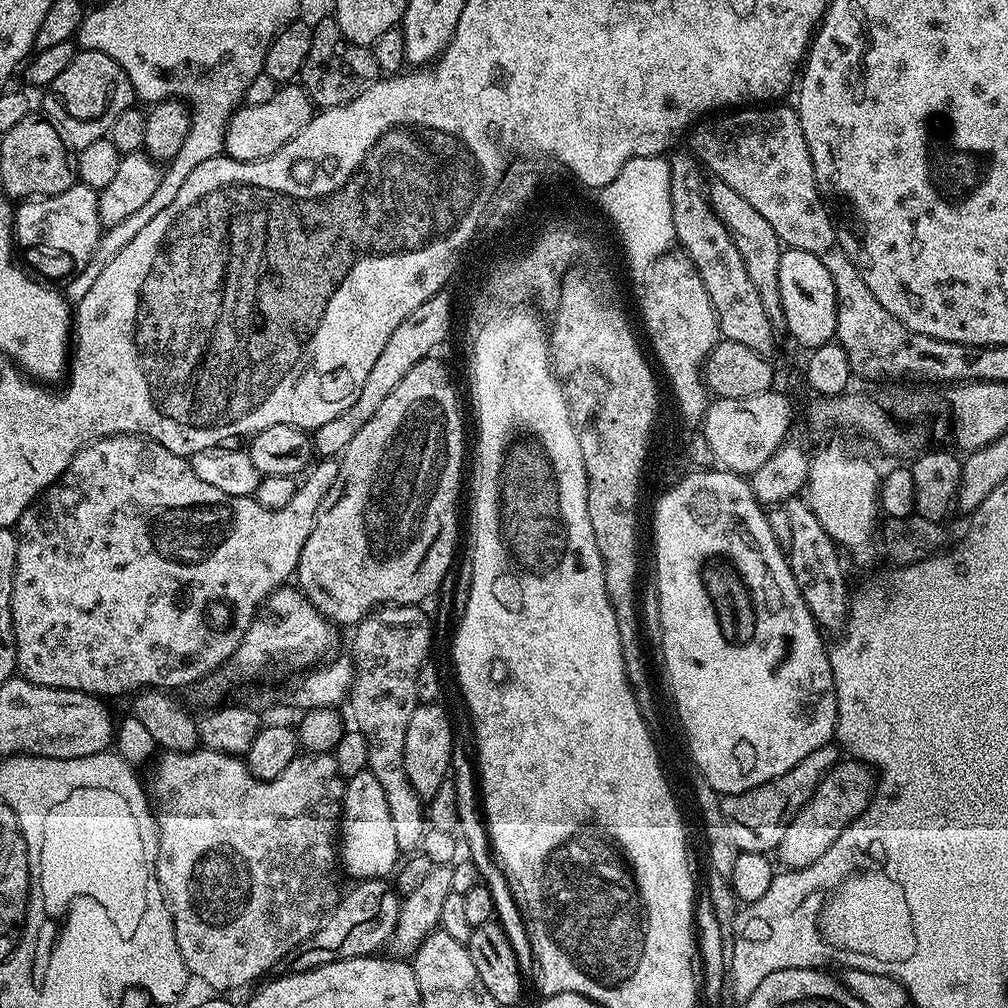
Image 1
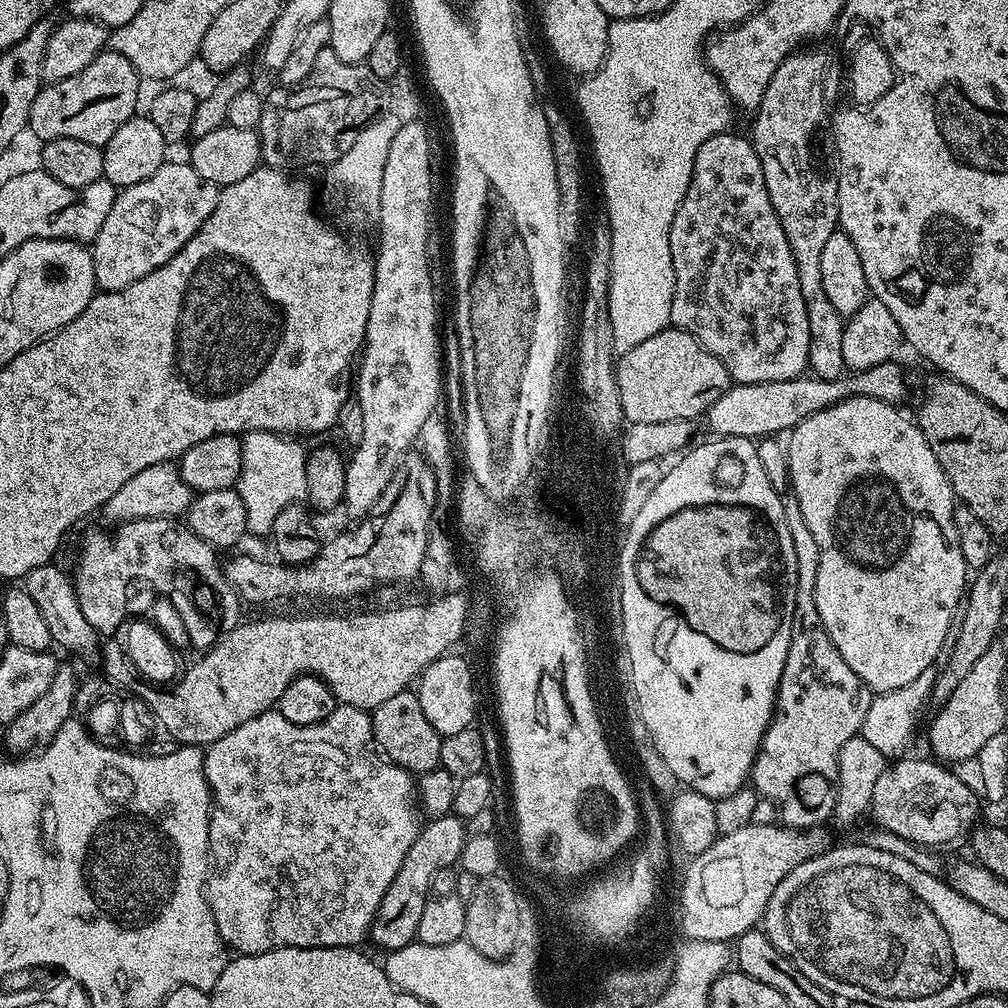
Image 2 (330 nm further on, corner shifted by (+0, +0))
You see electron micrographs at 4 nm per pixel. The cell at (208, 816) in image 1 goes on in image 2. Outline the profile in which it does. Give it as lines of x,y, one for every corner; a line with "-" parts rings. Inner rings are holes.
340,704
332,713
317,724
298,726
286,722
282,714
269,710
242,722
230,734
207,745
204,752
204,777
212,793
212,816
208,819
208,850
210,875
206,885
208,905
214,914
218,934
233,953
253,956
275,948
350,948
369,935
372,919
378,906
390,890
390,882
398,874
410,846
414,846
422,820
416,817
418,800
414,795
414,776
404,768
392,763
378,751
372,737
372,718
365,709

